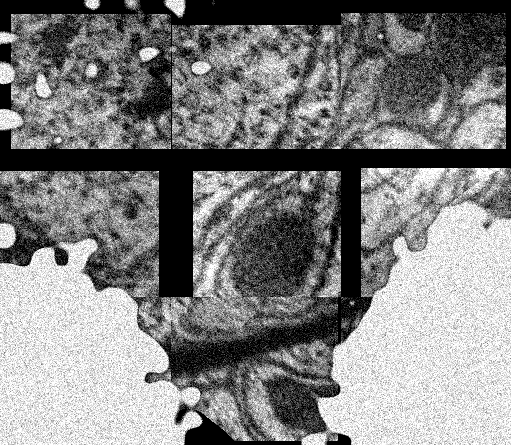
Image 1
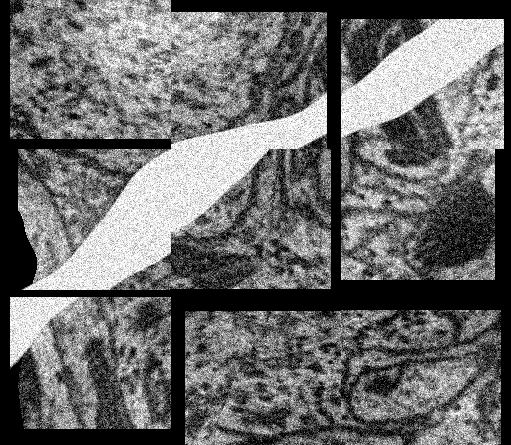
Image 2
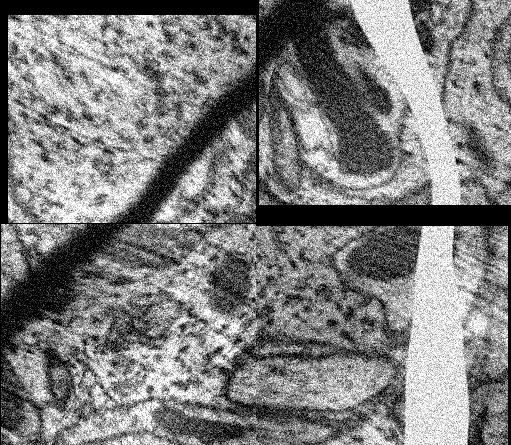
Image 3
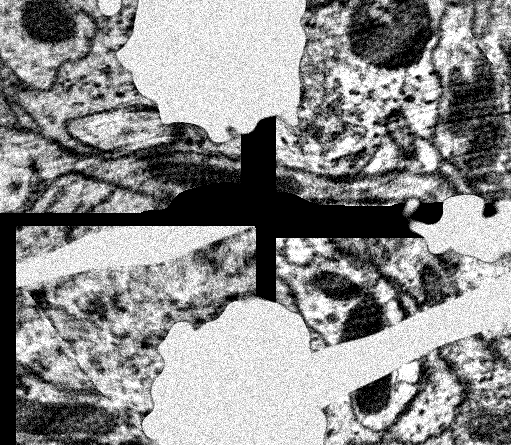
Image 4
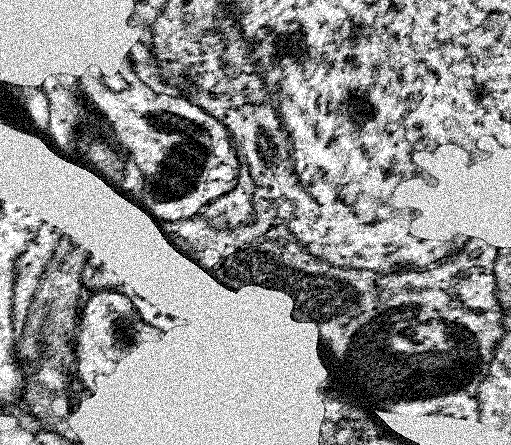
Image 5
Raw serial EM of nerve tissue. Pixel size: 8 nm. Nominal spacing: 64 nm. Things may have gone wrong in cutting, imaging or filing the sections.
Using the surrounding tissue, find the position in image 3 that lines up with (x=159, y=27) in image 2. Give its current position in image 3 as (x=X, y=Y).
(x=166, y=86)

